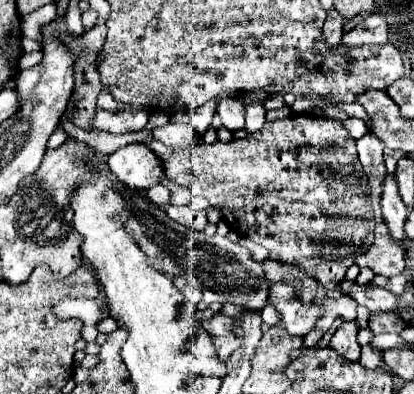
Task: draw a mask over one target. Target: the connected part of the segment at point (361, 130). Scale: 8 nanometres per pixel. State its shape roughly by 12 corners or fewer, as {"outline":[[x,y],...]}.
{"outline":[[359,118],[343,120],[343,126],[355,140],[369,132]]}

